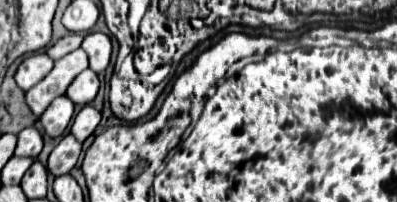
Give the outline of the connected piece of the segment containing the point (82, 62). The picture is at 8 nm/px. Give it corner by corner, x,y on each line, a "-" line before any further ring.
81,48
59,58
55,62
55,68
47,74
47,78
37,82
37,86
27,92
27,106
31,108
31,112
35,116
41,116
45,112
45,108
55,100
55,96
65,94
67,86
85,68
89,68
89,60

